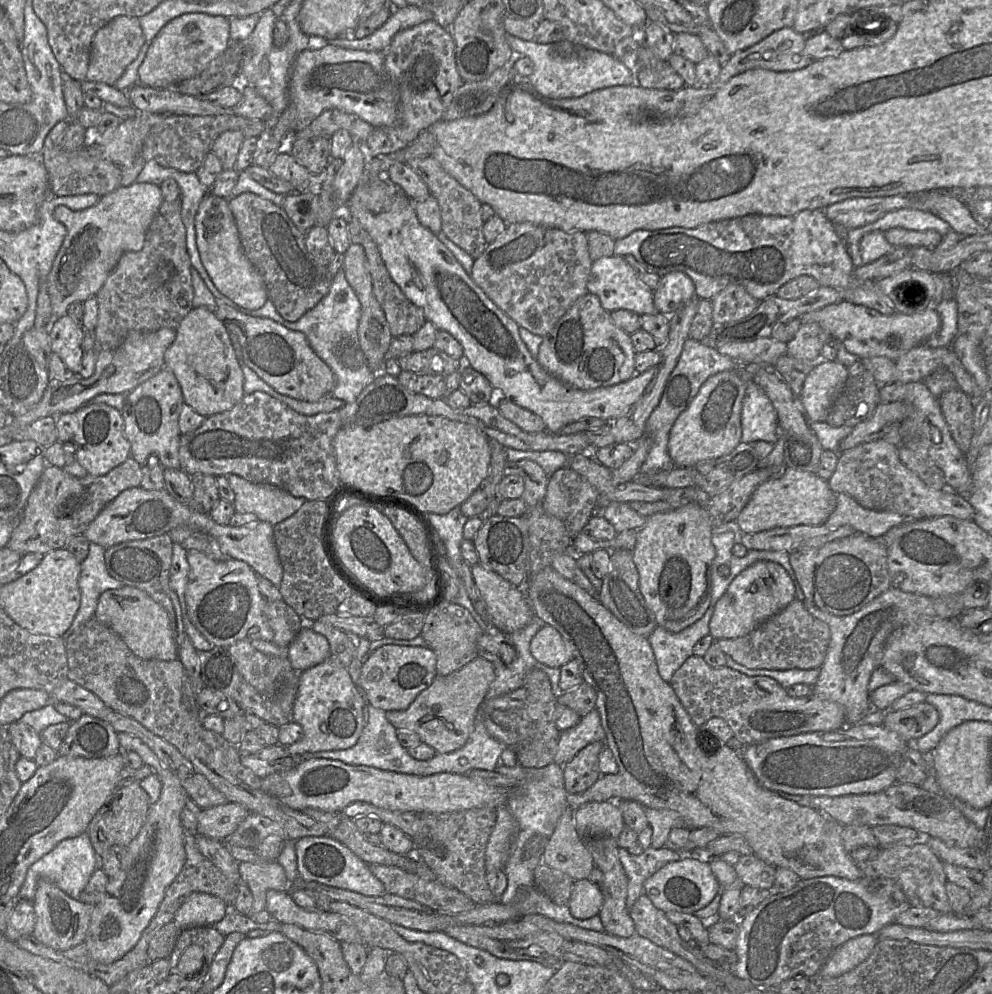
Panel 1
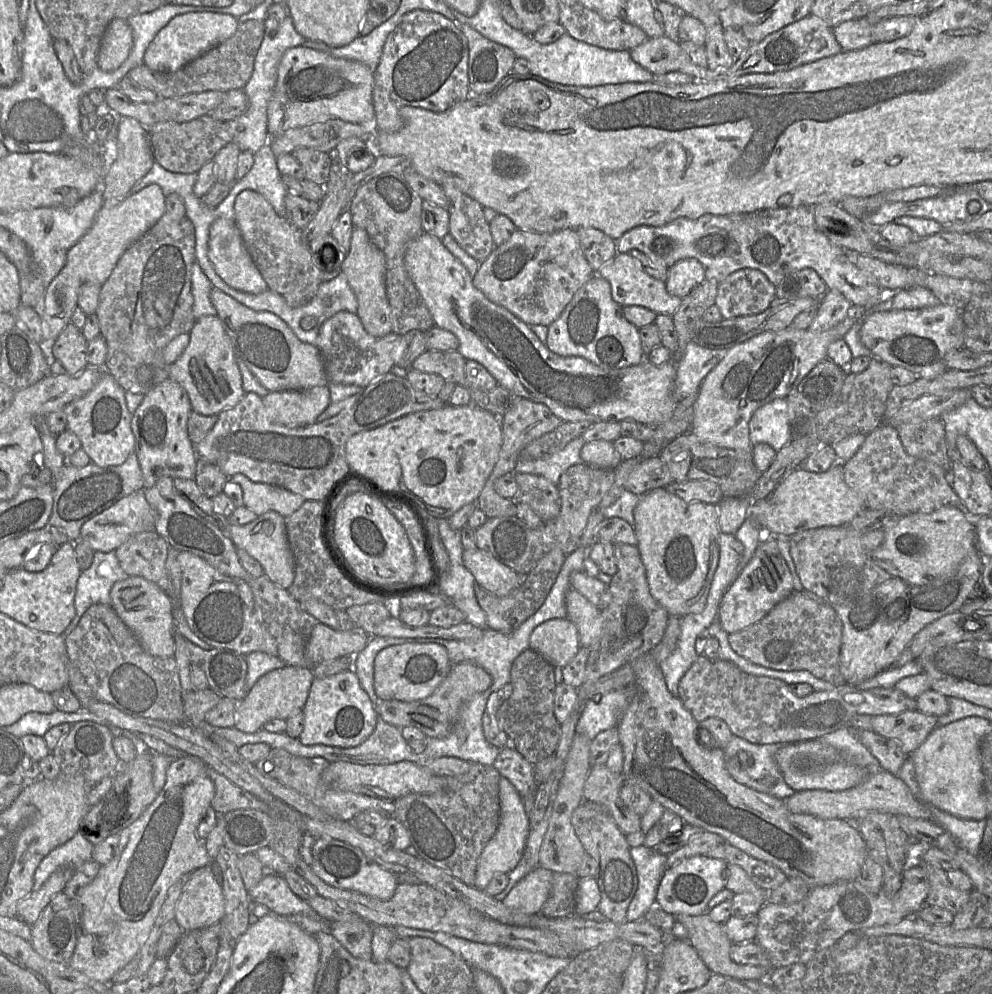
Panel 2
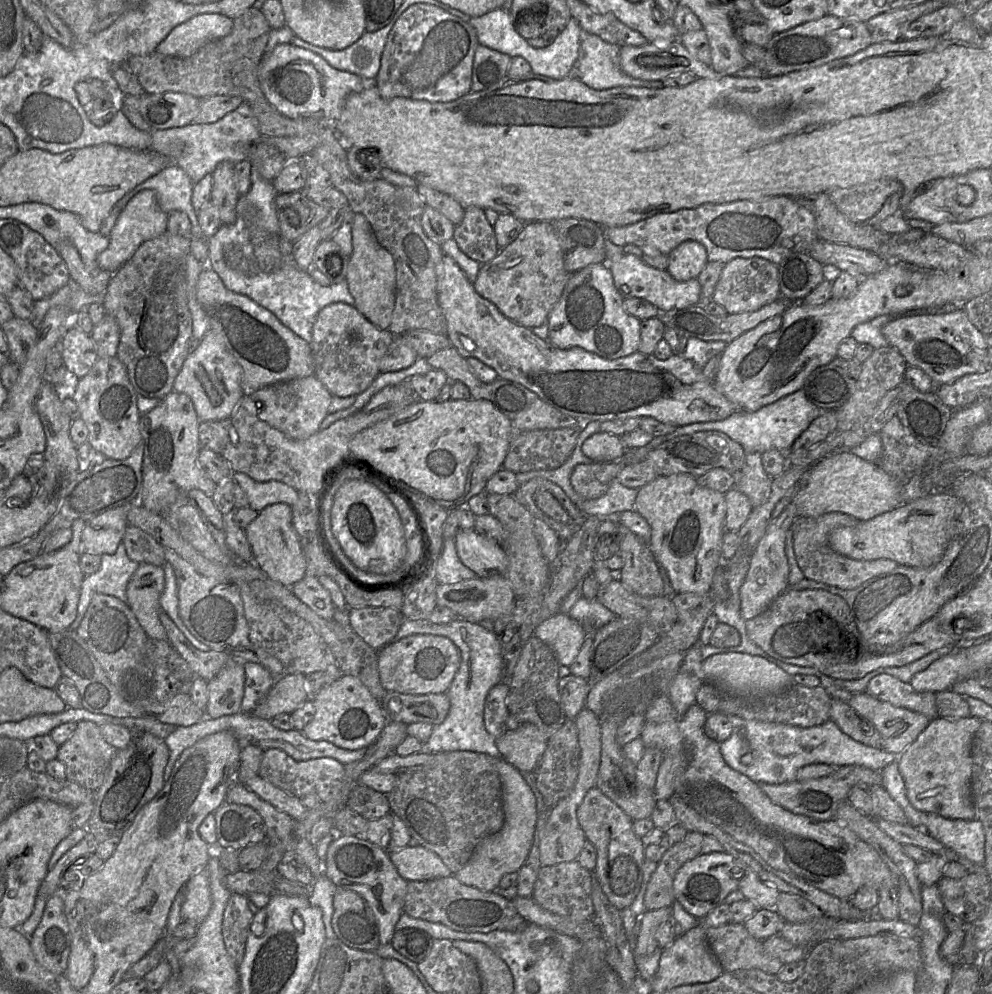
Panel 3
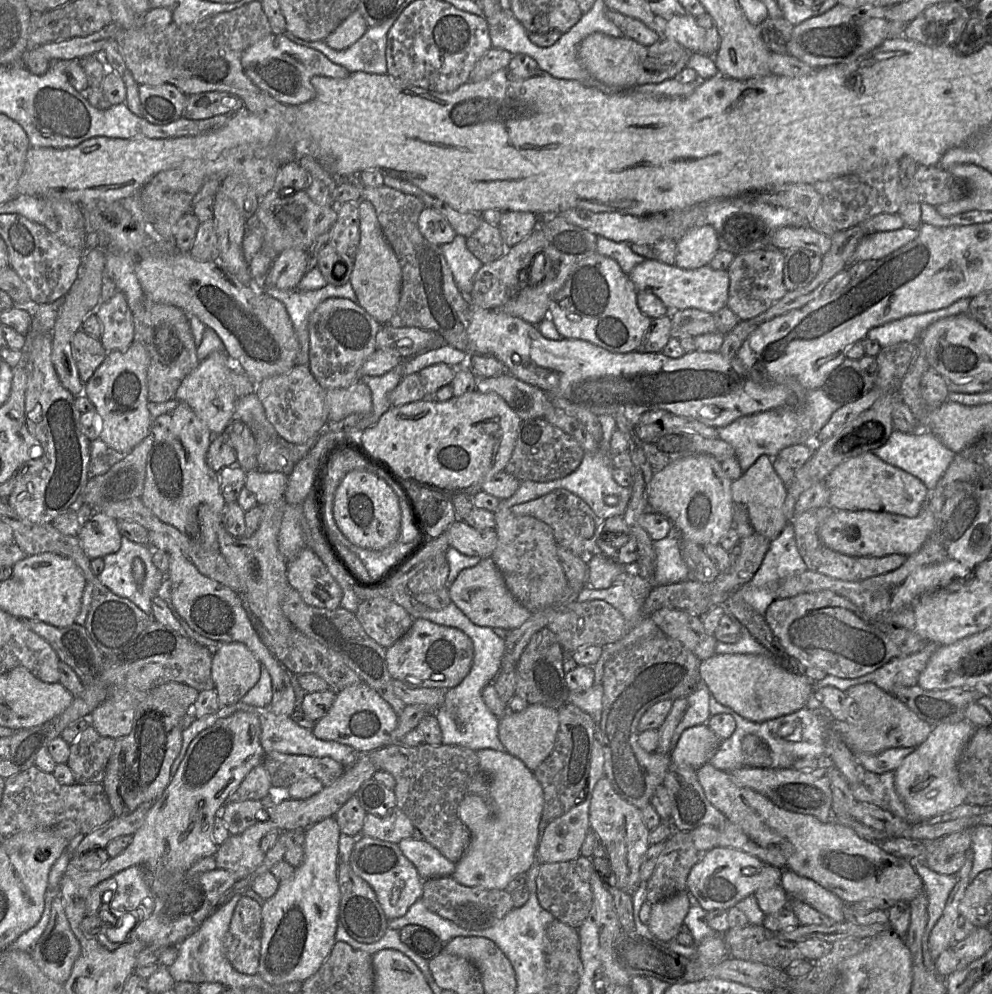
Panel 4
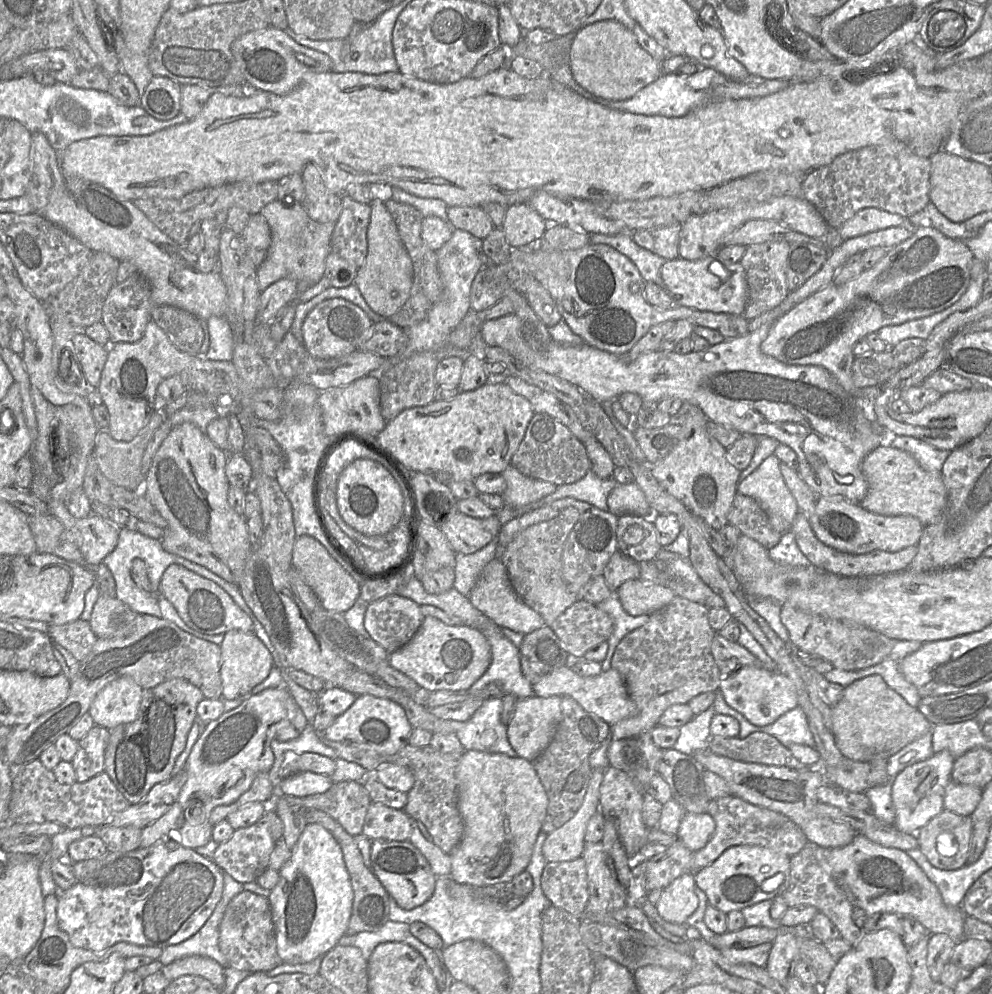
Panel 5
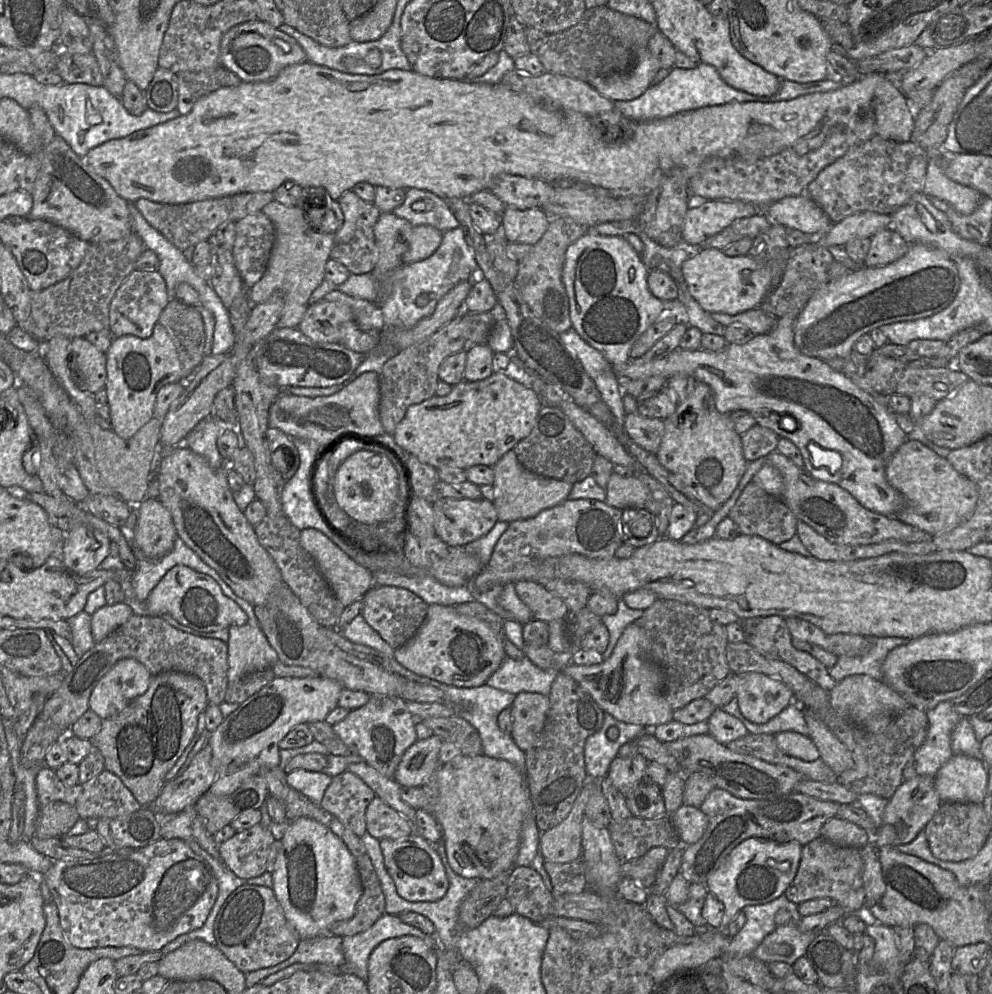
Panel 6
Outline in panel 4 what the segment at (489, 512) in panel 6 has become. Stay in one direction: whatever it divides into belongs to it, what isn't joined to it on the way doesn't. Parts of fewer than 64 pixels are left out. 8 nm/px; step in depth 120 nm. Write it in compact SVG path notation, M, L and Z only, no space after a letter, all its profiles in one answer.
M458 518L446 530L446 534L450 547L468 557L490 558L497 545L495 528L477 530Z

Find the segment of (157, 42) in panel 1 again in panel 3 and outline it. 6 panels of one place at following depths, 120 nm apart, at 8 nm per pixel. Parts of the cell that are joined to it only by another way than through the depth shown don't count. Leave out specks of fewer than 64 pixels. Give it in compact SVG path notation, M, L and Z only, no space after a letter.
M203 13L176 26L158 44L156 52L175 57L189 57L204 44L228 35L233 19L219 13Z

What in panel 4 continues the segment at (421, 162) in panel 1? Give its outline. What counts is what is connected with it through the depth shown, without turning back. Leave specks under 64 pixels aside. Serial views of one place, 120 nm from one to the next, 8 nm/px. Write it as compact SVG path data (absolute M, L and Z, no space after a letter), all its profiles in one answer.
M483 219L475 232L466 238L466 246L483 264L499 259L507 250L498 227Z

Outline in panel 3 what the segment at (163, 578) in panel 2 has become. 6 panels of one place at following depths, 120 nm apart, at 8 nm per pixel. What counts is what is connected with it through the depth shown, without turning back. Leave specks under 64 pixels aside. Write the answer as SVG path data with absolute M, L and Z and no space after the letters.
M128 525L122 544L125 546L127 556L139 564L163 566L166 562L165 547L140 528Z

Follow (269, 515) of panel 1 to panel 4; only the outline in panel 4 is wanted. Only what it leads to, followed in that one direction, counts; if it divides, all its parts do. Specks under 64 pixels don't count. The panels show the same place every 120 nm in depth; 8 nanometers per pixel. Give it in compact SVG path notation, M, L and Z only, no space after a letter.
M246 472L245 486L255 495L257 504L267 504L283 499L288 475L281 472Z

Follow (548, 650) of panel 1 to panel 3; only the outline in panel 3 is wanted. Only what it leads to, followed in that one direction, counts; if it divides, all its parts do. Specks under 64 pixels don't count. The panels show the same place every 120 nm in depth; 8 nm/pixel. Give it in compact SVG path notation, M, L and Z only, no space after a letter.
M557 614L536 627L535 637L547 644L560 665L570 666L578 655L587 634L569 614Z

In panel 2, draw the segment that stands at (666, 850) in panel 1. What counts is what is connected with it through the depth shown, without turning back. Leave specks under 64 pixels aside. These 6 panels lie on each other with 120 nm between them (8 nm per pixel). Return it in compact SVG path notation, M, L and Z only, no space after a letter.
M641 845L630 848L630 855L638 874L638 888L628 907L626 922L643 919L646 912L655 904L660 880L666 871L667 856L654 847Z

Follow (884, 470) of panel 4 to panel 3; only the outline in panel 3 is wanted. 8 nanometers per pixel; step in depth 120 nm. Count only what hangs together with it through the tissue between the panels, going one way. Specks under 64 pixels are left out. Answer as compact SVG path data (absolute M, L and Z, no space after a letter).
M841 452L826 456L803 475L791 501L798 517L818 517L839 512L867 521L895 510L901 505L902 483L882 470L876 463Z

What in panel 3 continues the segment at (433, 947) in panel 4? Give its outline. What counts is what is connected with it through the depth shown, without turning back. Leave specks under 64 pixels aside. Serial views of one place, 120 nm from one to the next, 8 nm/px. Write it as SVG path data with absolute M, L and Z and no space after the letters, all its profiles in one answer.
M406 928L396 931L391 943L401 955L419 964L429 954L434 938L423 930Z

